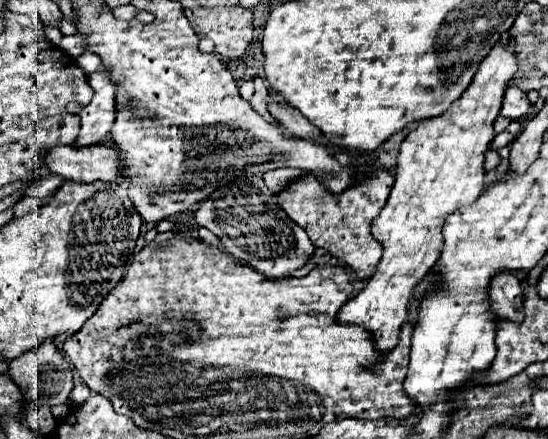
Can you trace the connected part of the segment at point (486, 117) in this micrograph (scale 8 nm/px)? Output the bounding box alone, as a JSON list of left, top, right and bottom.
[338,41,518,355]

